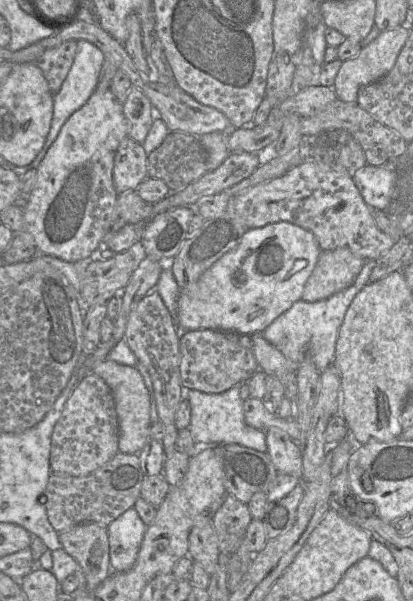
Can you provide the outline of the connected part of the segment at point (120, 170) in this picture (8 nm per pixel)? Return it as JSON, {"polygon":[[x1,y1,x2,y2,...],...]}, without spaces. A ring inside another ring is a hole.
{"polygon":[[130,137,120,143,113,165,113,182,118,194,137,190,148,177,147,155,142,144]]}

